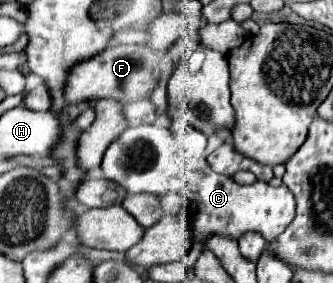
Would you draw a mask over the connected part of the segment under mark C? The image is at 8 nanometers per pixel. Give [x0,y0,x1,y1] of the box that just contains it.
[102,125,294,249]

